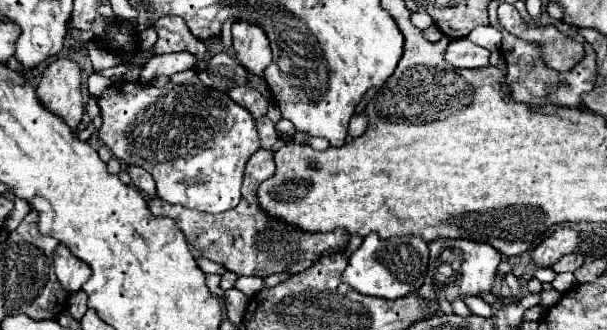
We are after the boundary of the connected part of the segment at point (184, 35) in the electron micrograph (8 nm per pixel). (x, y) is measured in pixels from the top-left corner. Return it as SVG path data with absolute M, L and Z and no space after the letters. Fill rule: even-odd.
M164 16L156 22L158 30L157 44L152 49L152 54L164 54L189 50L197 54L199 62L205 58L205 46L197 40L187 27L185 21L179 16Z

